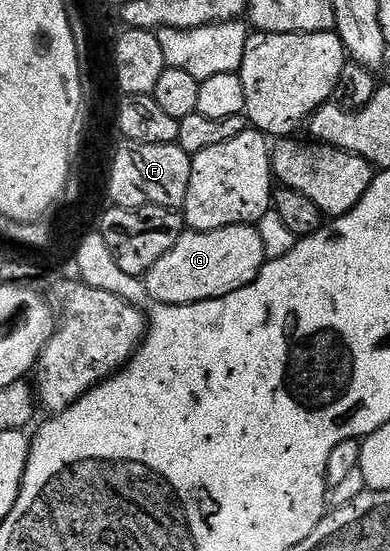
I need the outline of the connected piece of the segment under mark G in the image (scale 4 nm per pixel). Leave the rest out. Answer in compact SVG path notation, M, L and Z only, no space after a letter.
M233 225L214 231L186 230L175 249L171 249L167 257L159 257L143 277L145 293L153 303L166 303L172 307L222 299L227 293L251 285L266 262L263 239L256 226Z

